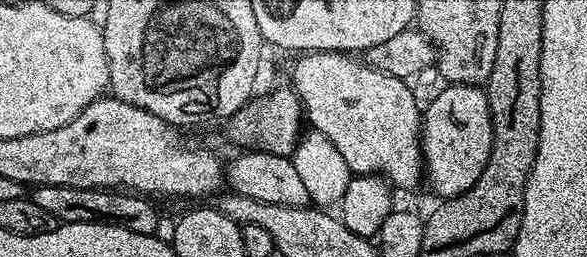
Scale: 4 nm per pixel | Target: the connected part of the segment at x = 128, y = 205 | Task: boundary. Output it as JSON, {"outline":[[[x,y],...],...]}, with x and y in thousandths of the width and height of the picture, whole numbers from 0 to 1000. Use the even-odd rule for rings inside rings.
{"outline":[[[61,724],[55,767],[68,809],[89,825],[107,864],[184,864],[189,879],[210,879],[225,903],[267,914],[273,852],[264,790],[233,747],[191,739],[131,739],[121,724]],[[257,786],[257,790],[256,790]]]}

